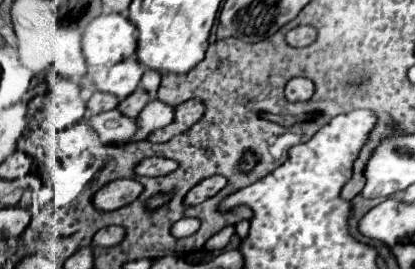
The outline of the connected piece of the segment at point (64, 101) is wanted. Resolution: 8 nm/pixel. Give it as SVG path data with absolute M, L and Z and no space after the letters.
M57 75L51 83L51 91L47 93L43 111L45 127L53 131L63 131L85 117L87 99L81 95L79 83Z

